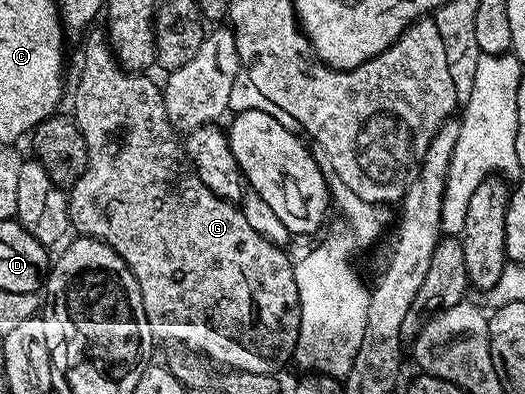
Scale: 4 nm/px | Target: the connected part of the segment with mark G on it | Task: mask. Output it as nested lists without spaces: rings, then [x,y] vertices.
[[[99,28],[99,30],[91,29],[89,33],[85,35],[86,38],[86,47],[82,50],[82,79],[78,82],[78,87],[74,90],[74,110],[72,109],[72,117],[75,122],[78,123],[80,132],[84,136],[84,144],[88,148],[88,164],[86,165],[86,171],[80,176],[80,180],[75,186],[69,187],[68,197],[70,199],[70,225],[73,229],[77,231],[79,235],[89,236],[92,238],[98,238],[101,242],[107,242],[112,249],[114,249],[118,255],[124,260],[124,264],[128,264],[128,268],[132,272],[132,276],[136,276],[136,280],[140,284],[140,296],[144,300],[144,312],[148,316],[148,324],[150,325],[150,330],[155,336],[159,339],[162,338],[171,338],[174,341],[174,344],[177,344],[179,347],[195,350],[197,354],[203,354],[206,358],[212,359],[214,363],[223,367],[229,368],[231,370],[243,370],[244,372],[260,372],[261,374],[274,374],[278,372],[278,369],[287,361],[288,363],[294,357],[294,349],[298,347],[298,333],[300,332],[300,296],[296,292],[296,276],[294,275],[294,262],[292,258],[289,258],[287,251],[283,247],[277,246],[274,243],[270,243],[260,236],[259,232],[256,232],[255,229],[248,224],[242,215],[241,209],[235,203],[225,202],[222,198],[217,198],[215,194],[203,182],[199,180],[194,171],[194,167],[190,165],[189,161],[184,157],[183,147],[180,145],[179,139],[178,142],[174,137],[176,137],[176,131],[173,126],[171,126],[170,121],[166,116],[166,109],[162,103],[162,90],[160,89],[159,83],[158,86],[150,78],[142,78],[146,76],[139,76],[134,72],[127,72],[120,65],[117,58],[114,56],[114,49],[110,47],[108,41],[108,34],[105,29]]]

